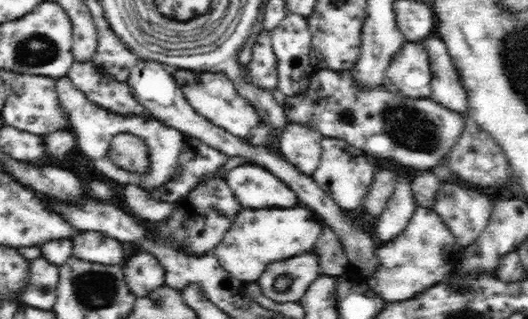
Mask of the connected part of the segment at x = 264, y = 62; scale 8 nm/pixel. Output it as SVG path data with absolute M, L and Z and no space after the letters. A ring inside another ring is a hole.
M263 30L252 51L252 60L244 65L247 79L252 85L274 91L277 88L276 55L273 53L271 33Z

